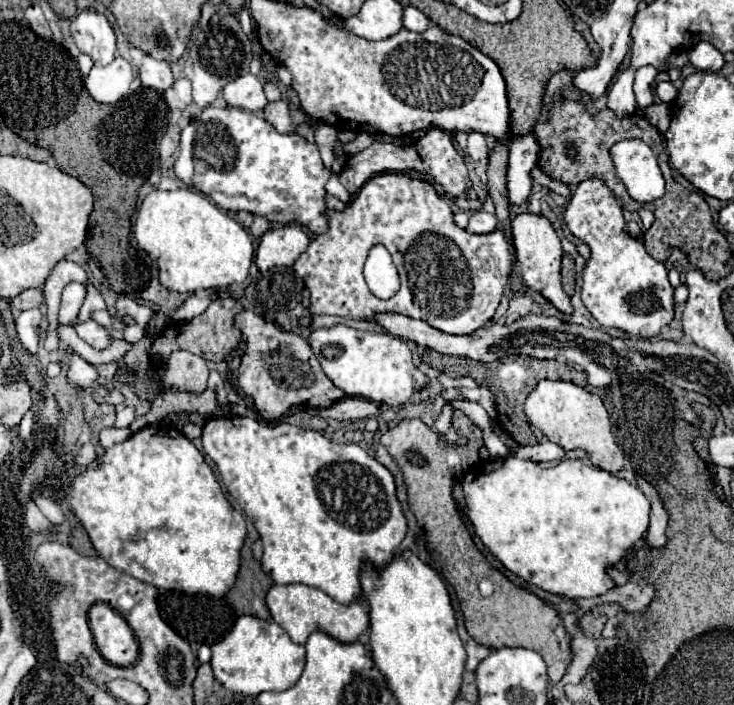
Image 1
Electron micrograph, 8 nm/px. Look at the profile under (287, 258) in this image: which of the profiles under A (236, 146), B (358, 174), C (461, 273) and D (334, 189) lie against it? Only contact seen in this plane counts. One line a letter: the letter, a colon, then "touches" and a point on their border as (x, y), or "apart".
A: touches (295, 223)
B: apart
C: touches (302, 252)
D: apart

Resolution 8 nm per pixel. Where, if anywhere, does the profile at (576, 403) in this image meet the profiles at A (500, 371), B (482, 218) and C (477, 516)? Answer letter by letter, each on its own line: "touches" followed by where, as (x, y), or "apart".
A: touches (526, 399)
B: apart
C: touches (600, 468)

